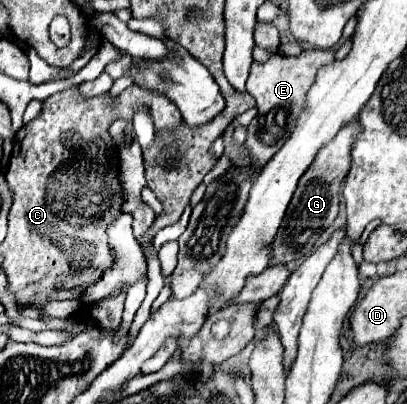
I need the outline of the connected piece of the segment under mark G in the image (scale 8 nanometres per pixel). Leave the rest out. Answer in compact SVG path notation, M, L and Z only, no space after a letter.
M357 120L349 122L343 130L337 132L337 136L319 150L315 162L307 168L307 172L301 176L299 180L299 186L291 198L291 204L285 212L285 218L283 218L283 224L273 240L273 266L277 264L287 264L291 260L297 260L297 258L303 258L303 256L309 256L315 248L315 242L317 238L323 234L323 230L327 230L333 220L337 218L337 212L339 212L339 188L341 188L341 182L343 178L347 176L349 172L349 164L351 164L351 144L355 140L355 136L359 134L359 124Z

